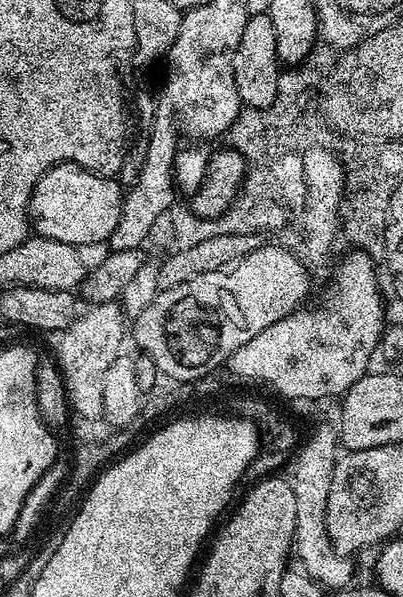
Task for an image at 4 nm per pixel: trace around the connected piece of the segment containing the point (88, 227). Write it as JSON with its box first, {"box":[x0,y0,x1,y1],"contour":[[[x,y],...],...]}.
{"box":[29,164,124,246],"contour":[[[54,164],[36,182],[31,192],[29,220],[34,231],[45,238],[53,238],[57,242],[84,246],[83,244],[99,244],[110,241],[117,221],[121,219],[124,189],[119,188],[120,181],[110,176],[100,176],[98,172],[90,172],[79,164]]]}

